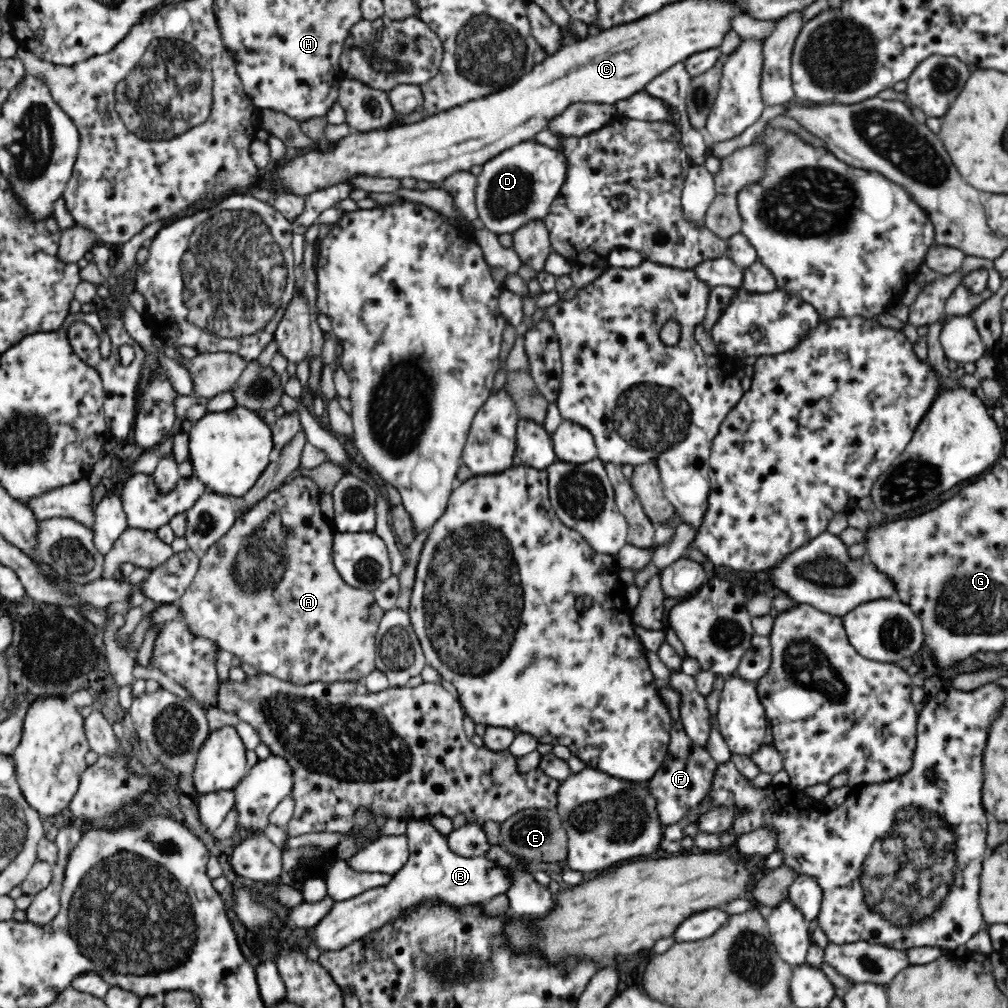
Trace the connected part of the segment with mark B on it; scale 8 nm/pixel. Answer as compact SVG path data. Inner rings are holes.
M410 819L404 832L409 844L409 859L387 886L371 888L348 900L338 900L322 920L299 935L303 946L316 946L320 952L340 951L360 940L382 924L394 920L406 908L426 900L441 900L452 906L487 904L494 897L506 895L514 885L512 871L484 856L460 856L448 844L448 834L438 832L427 819Z

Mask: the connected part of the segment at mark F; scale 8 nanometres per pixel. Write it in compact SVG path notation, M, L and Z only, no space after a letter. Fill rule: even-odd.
M660 687L659 695L664 704L669 708L673 727L671 730L668 753L664 758L661 768L649 781L649 789L658 801L658 815L664 828L676 824L684 818L690 807L700 803L710 792L718 764L701 745L694 744L688 737L680 718L680 695L671 687Z

